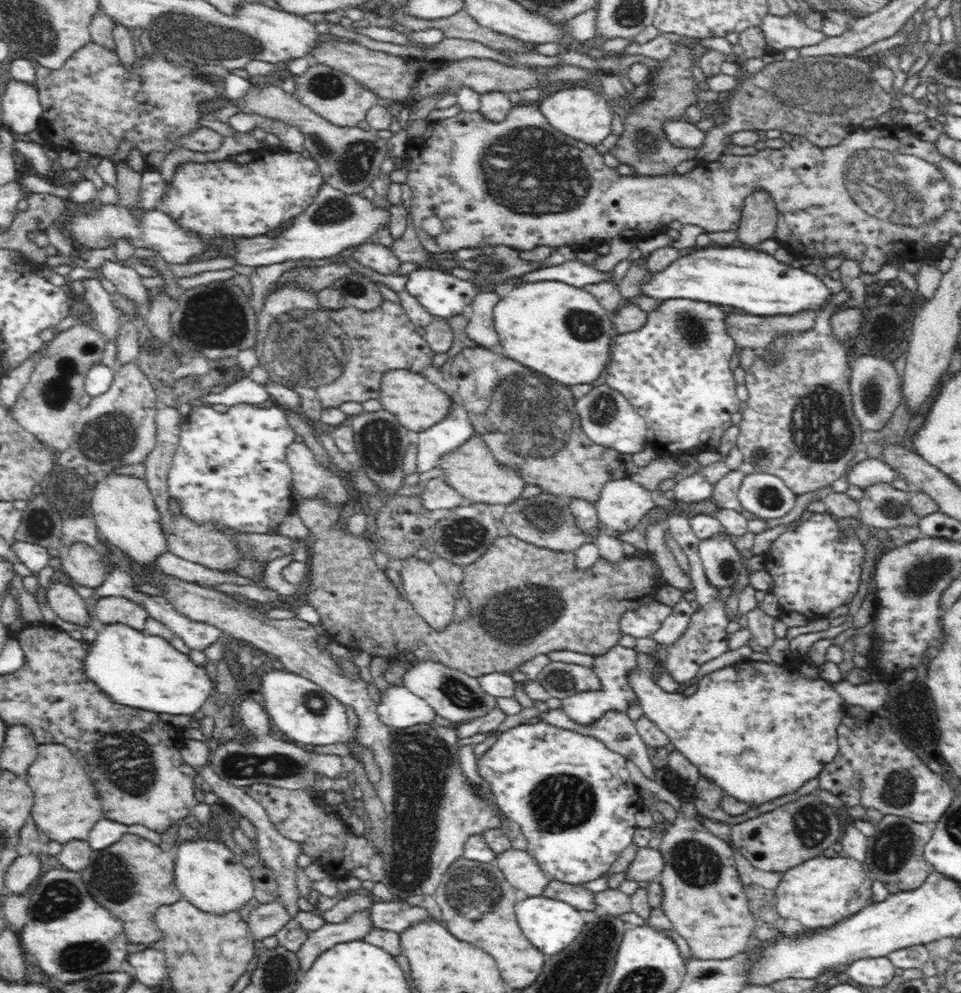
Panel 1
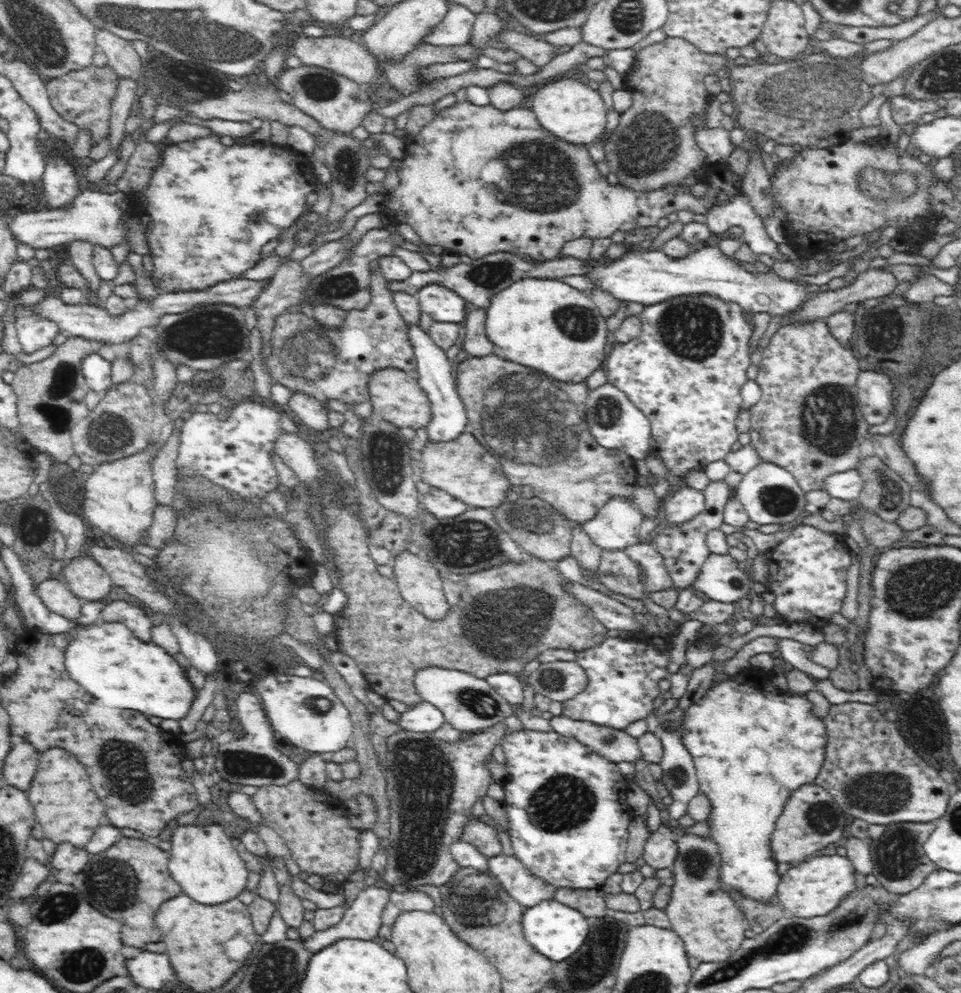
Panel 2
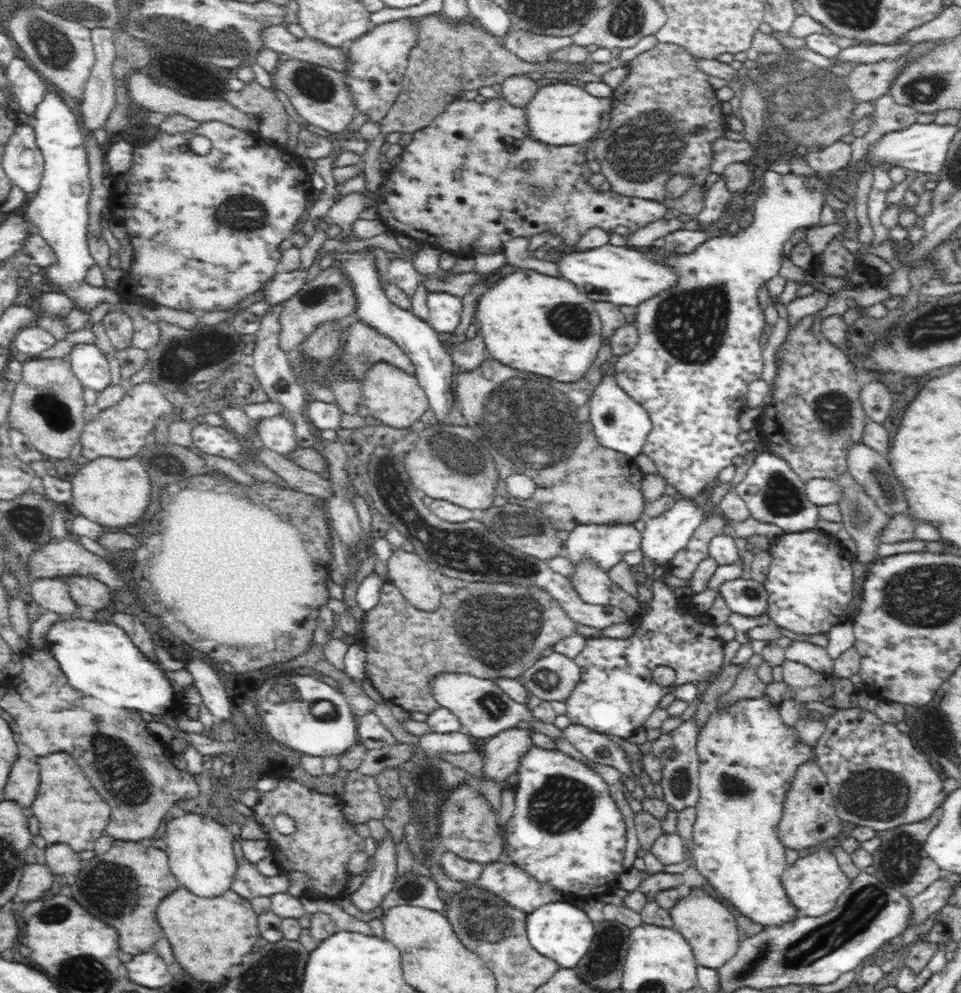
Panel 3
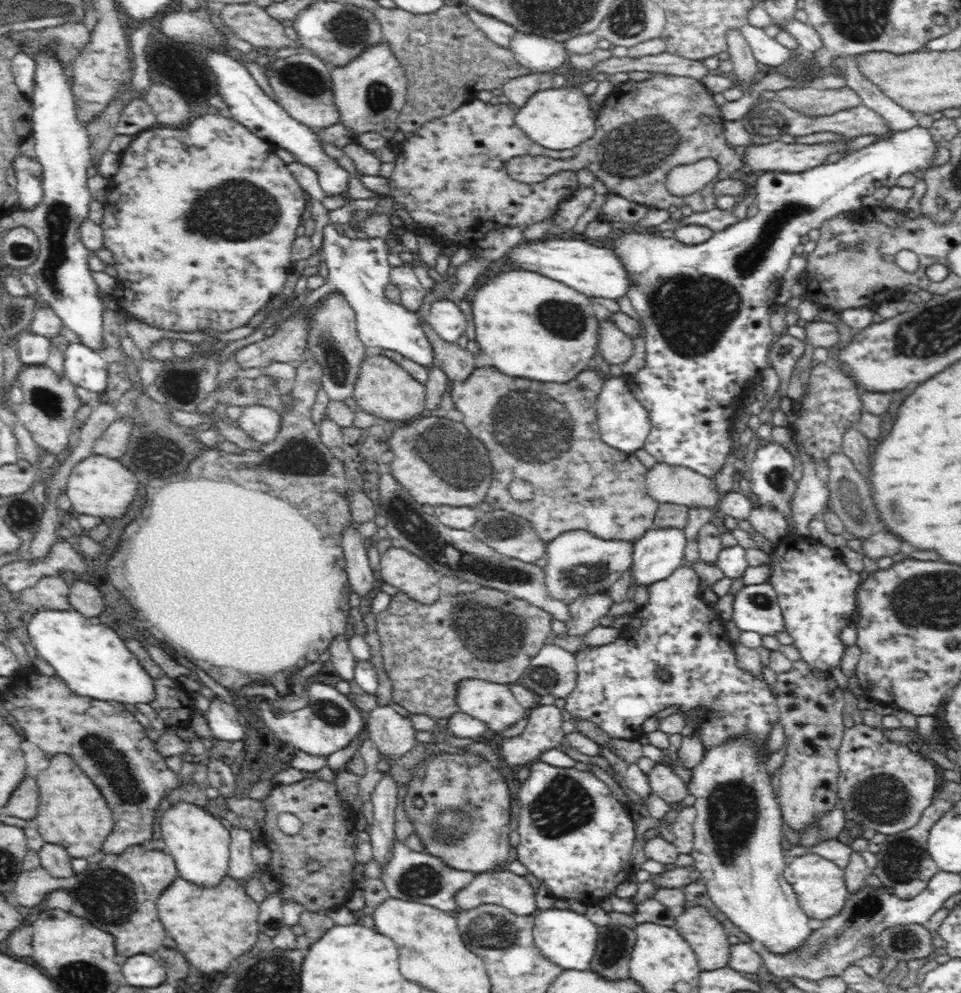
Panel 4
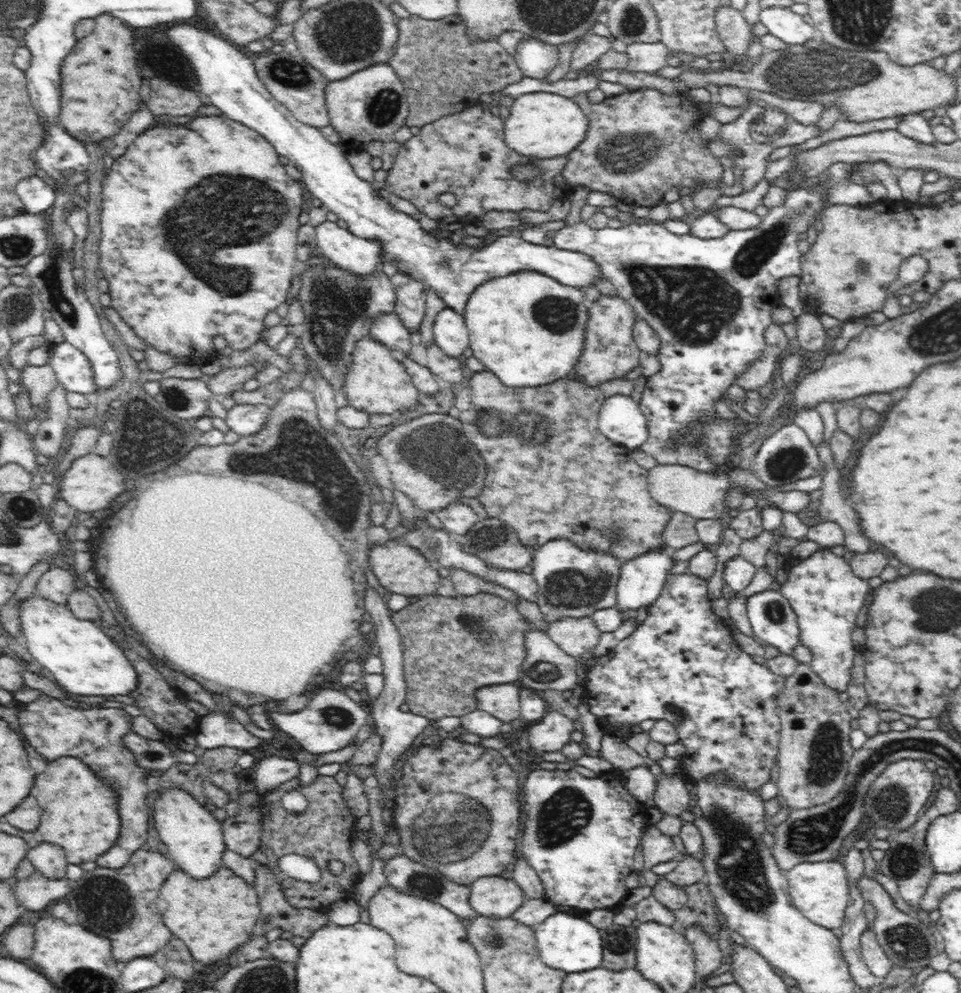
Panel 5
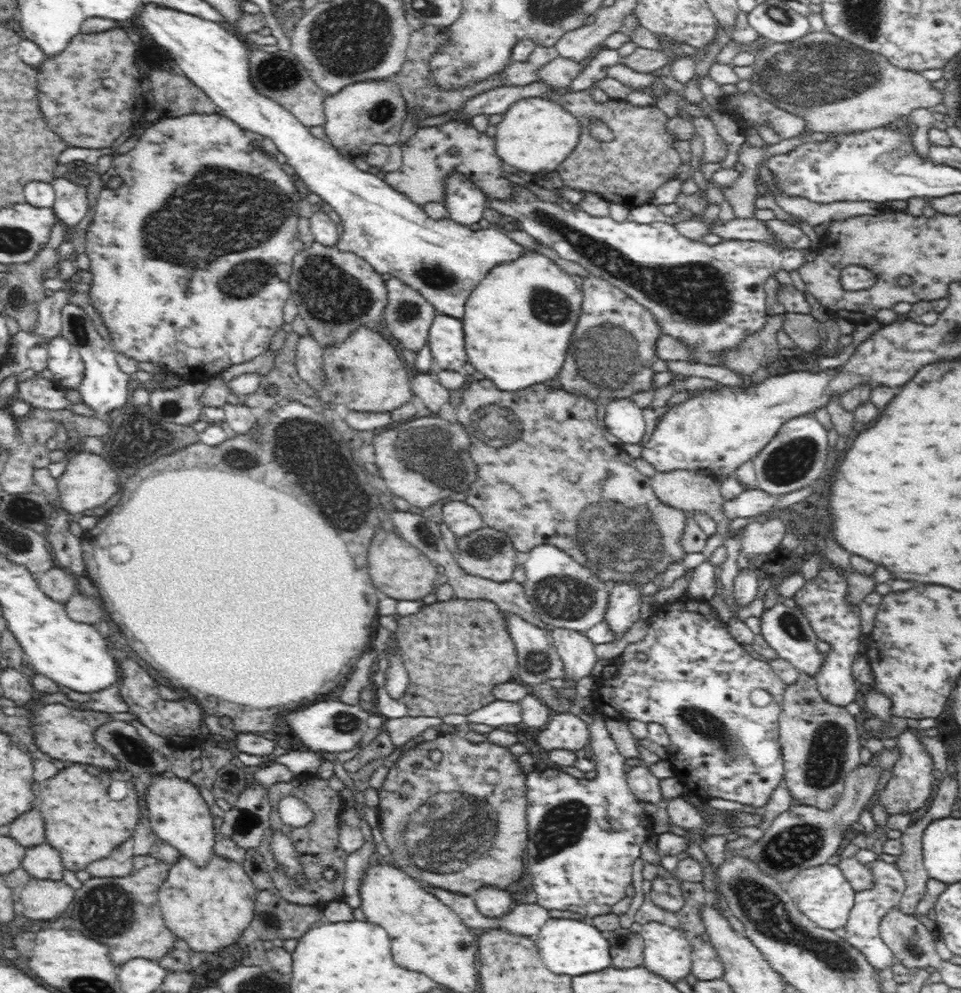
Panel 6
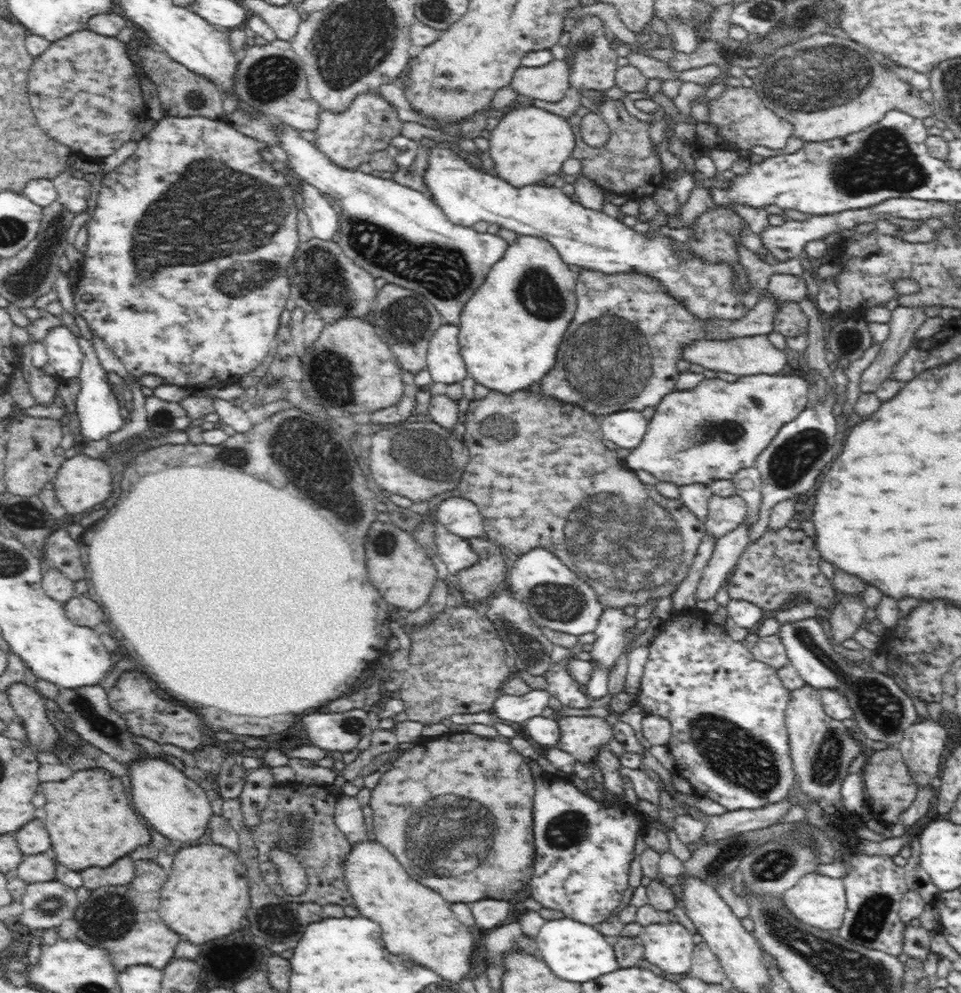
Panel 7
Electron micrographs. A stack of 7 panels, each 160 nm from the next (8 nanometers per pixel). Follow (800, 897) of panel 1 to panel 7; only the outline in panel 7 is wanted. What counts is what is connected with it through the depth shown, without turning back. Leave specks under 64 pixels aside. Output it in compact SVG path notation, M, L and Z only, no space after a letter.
M816 872L809 873L800 878L795 886L786 890L780 899L788 911L803 923L831 932L835 932L843 925L847 910L847 898L842 879L818 875Z

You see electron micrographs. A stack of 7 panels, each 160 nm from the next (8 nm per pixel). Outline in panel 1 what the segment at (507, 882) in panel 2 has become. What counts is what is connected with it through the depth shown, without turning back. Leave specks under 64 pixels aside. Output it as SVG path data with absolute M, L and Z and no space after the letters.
M511 848L501 853L495 862L508 883L514 889L524 890L529 897L540 895L550 882L538 863L522 850Z

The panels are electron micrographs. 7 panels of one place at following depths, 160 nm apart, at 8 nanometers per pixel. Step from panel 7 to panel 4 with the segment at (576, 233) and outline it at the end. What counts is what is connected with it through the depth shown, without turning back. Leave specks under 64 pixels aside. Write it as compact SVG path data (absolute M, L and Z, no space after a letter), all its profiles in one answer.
M918 125L908 128L908 130L890 130L887 135L879 137L876 142L870 142L868 146L853 151L838 162L822 164L807 172L784 173L764 171L761 176L758 176L755 185L756 194L754 199L758 208L756 215L752 216L752 218L746 217L736 222L736 224L732 224L732 226L725 228L722 232L713 233L712 238L709 238L702 244L686 245L680 243L678 239L654 236L654 234L648 234L645 230L640 230L640 234L636 234L636 228L632 229L632 234L622 234L622 236L612 238L610 248L617 252L618 259L621 260L622 267L626 268L626 275L629 275L630 278L630 288L627 290L627 297L630 298L636 312L638 312L638 316L642 319L642 324L646 331L644 339L646 363L635 375L625 376L633 396L649 413L652 428L643 447L645 452L652 455L657 463L686 467L711 479L720 472L727 457L733 453L732 429L737 414L746 403L744 396L751 395L754 385L761 379L761 371L768 367L768 348L776 339L776 334L769 323L773 314L768 312L768 308L762 308L762 306L772 306L774 304L776 292L780 288L781 278L784 276L784 272L788 270L790 258L794 256L794 246L798 246L800 238L806 236L810 230L814 230L814 228L819 229L825 220L830 220L833 216L838 215L839 212L848 212L850 209L860 207L859 201L862 196L870 196L880 187L890 188L894 186L900 175L912 174L918 172L918 170L925 173L928 169L934 167L933 158L936 156L938 147L940 147L940 144L932 138L929 129Z

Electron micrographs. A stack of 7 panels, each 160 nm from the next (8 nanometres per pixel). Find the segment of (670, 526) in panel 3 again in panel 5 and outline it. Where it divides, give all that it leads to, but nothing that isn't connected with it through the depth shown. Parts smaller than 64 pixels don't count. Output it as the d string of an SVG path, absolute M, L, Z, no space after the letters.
M663 545L622 564L615 592L618 610L650 606L660 596L664 582L676 563L672 552L672 547Z

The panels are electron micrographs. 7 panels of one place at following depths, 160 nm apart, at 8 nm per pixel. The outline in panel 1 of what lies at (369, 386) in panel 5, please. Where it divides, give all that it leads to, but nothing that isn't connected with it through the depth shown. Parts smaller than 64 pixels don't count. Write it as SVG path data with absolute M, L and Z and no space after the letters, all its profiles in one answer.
M396 369L384 374L379 400L384 411L392 413L408 431L419 434L429 430L444 418L448 418L448 414L452 412L452 406L455 403L453 396L446 394L440 387L429 382L424 376L402 369Z

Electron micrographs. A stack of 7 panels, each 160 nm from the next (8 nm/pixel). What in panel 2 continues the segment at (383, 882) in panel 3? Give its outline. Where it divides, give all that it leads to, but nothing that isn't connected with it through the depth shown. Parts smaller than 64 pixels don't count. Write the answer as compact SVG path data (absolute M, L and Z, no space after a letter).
M365 887L338 925L314 932L310 937L302 939L302 944L314 954L344 938L372 941L383 925L381 917L389 894L384 888Z

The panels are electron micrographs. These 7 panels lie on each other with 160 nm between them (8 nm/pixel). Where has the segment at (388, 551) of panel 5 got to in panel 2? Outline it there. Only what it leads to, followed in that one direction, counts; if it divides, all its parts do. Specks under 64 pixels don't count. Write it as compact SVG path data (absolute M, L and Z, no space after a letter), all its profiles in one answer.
M406 550L392 558L393 576L404 600L431 621L443 620L450 610L442 590L443 575L429 559Z

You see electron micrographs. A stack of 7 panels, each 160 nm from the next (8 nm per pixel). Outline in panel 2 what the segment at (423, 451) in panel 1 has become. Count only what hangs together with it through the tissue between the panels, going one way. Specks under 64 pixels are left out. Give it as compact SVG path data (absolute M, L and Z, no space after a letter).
M409 325L409 335L413 346L413 351L417 360L418 368L415 372L420 382L420 387L424 389L430 403L432 403L432 421L428 424L428 440L431 442L450 442L458 440L460 434L466 430L466 410L452 376L452 361L440 347L430 340L428 333L421 330L418 325Z

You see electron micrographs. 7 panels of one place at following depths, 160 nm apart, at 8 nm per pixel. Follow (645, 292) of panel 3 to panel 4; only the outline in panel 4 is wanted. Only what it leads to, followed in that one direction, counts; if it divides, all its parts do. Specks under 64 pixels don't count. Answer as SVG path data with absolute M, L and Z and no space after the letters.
M582 237L548 238L548 242L534 242L534 244L520 242L510 250L508 258L516 268L543 274L552 280L557 280L558 284L567 284L587 297L618 300L627 296L627 290L630 288L629 275L626 275L626 268L622 267L617 252L613 248L592 246L592 242L588 240L582 242Z

